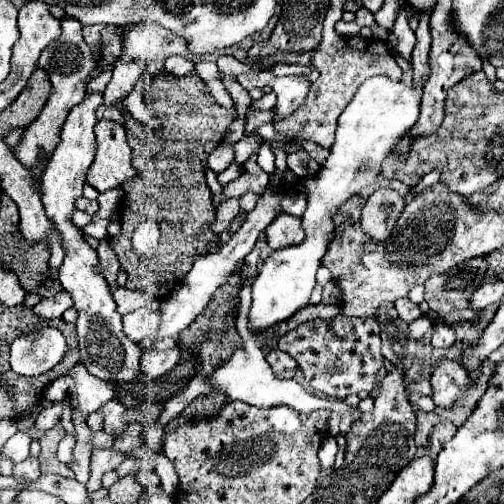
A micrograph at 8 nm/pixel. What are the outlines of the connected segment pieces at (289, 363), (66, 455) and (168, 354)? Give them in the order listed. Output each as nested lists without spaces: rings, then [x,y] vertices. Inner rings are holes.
[[[272,349],[272,351],[266,355],[266,361],[270,363],[274,375],[278,375],[278,377],[282,377],[282,379],[292,379],[292,377],[294,377],[294,371],[296,371],[296,367],[298,367],[296,361],[294,361],[290,355],[282,353],[280,349]]]
[[[66,435],[66,437],[60,441],[60,445],[58,445],[58,459],[60,459],[62,463],[69,464],[70,461],[72,461],[74,443],[76,443],[76,439],[70,437],[70,435]]]
[[[174,347],[170,351],[158,351],[158,349],[152,349],[152,351],[146,351],[142,355],[142,373],[152,377],[152,379],[158,379],[162,375],[166,375],[180,359],[180,349]]]

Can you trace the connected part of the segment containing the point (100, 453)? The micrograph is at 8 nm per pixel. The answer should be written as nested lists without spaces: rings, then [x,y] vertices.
[[[94,449],[92,451],[92,475],[90,481],[86,483],[88,494],[100,489],[100,479],[106,471],[114,471],[120,463],[124,461],[124,453],[120,453],[118,449]]]

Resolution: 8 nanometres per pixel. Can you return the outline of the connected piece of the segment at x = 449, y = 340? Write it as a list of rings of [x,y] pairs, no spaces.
[[[442,321],[436,323],[430,345],[432,345],[434,349],[442,349],[442,347],[450,347],[454,341],[456,341],[456,337],[454,337],[454,329],[452,329],[450,325],[442,323]]]

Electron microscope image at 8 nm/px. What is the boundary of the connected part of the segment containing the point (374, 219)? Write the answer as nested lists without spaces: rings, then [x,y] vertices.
[[[380,187],[368,197],[360,215],[360,225],[374,241],[382,241],[386,235],[390,235],[402,209],[402,197],[394,189]]]

